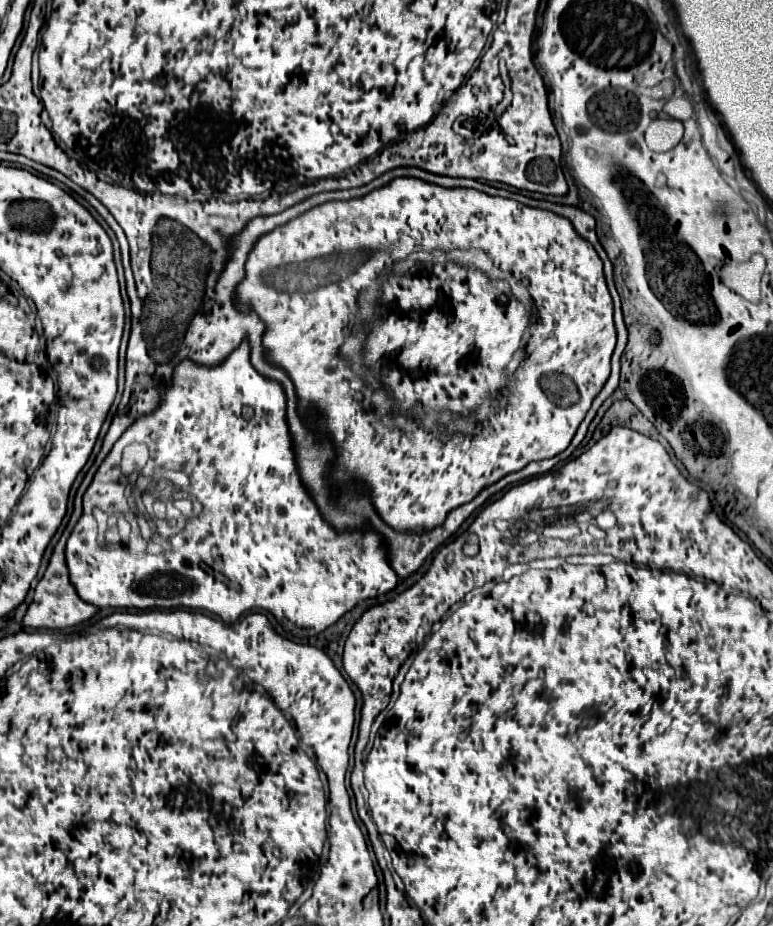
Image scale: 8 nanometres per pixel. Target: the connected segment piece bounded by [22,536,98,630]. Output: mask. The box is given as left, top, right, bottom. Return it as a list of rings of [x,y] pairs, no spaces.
[[[62,536],[54,548],[54,554],[50,558],[50,564],[42,576],[42,580],[36,586],[34,592],[34,600],[22,620],[22,624],[32,626],[32,628],[50,628],[50,630],[60,630],[60,628],[68,628],[68,626],[76,626],[88,618],[92,618],[98,608],[92,604],[84,604],[84,600],[80,600],[80,596],[76,596],[76,588],[72,588],[72,582],[68,580],[68,566],[64,560],[64,544],[66,544],[68,536]]]

